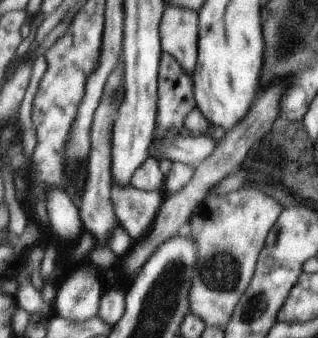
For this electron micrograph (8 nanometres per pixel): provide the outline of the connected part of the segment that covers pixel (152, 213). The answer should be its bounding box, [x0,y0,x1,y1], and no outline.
[112,184,166,242]

